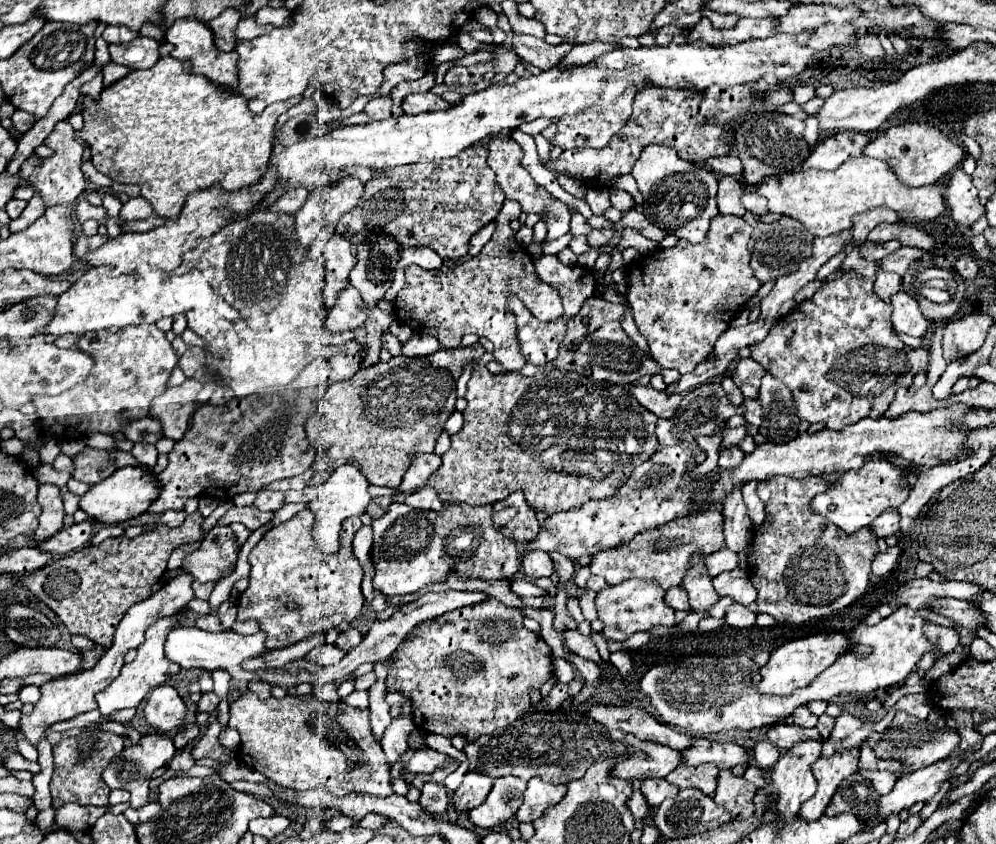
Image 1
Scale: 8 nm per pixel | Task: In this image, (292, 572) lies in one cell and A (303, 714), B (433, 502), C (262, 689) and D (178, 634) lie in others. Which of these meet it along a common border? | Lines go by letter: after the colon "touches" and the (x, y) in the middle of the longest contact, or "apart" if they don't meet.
A: apart
B: apart
C: apart
D: touches (265, 639)

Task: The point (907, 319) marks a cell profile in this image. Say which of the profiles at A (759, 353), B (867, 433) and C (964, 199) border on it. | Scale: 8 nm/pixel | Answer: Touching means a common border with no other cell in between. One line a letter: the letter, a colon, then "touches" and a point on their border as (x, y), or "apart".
A: touches (891, 318)
B: apart
C: apart

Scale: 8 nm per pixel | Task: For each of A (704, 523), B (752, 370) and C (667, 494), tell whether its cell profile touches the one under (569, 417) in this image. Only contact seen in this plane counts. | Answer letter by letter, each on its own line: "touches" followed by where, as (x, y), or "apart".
A: apart
B: apart
C: touches (616, 490)

